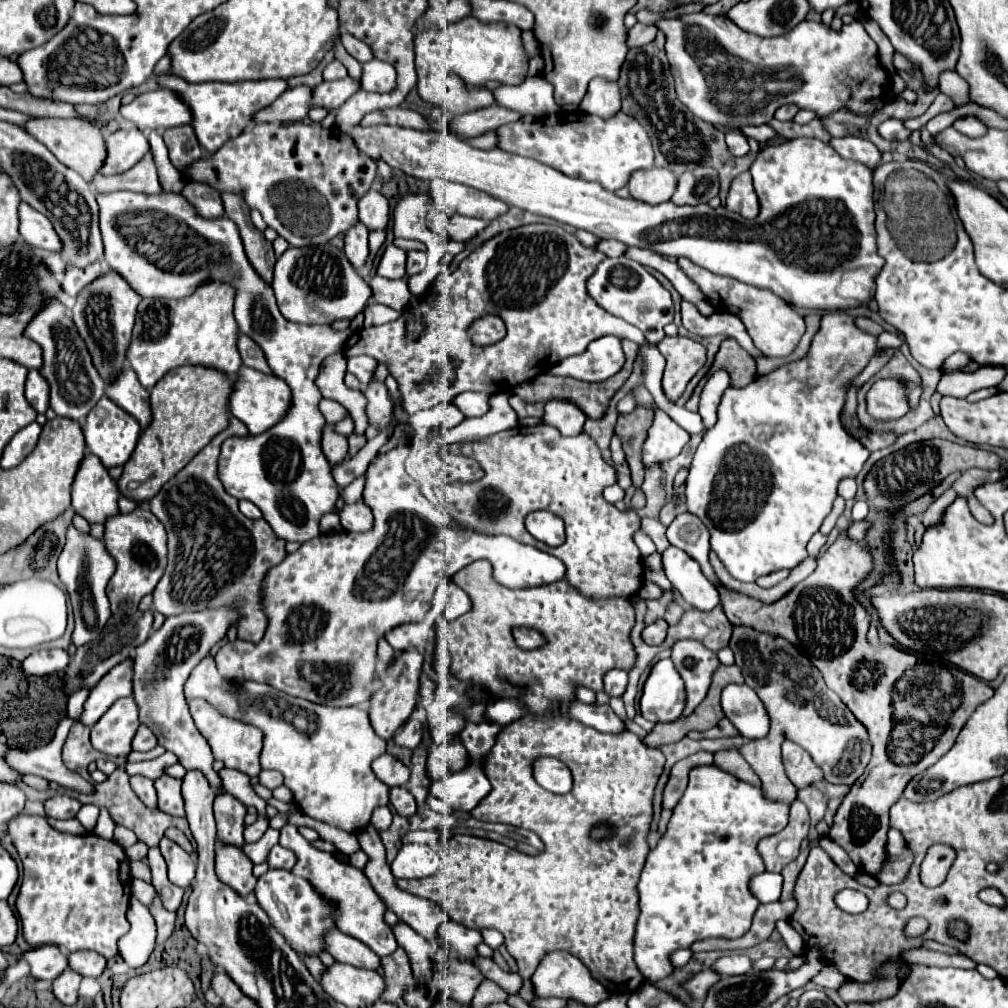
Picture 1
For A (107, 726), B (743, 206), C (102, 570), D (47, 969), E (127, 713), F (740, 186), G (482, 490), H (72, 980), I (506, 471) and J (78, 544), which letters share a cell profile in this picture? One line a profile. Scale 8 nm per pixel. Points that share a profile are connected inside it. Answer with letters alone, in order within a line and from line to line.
A E
B F
C J
D
G I
H

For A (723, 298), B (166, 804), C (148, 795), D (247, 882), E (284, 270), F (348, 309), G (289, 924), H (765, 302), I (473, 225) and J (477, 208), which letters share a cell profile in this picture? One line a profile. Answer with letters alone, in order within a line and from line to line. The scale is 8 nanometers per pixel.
A H
B
C
D
E F
G
I
J

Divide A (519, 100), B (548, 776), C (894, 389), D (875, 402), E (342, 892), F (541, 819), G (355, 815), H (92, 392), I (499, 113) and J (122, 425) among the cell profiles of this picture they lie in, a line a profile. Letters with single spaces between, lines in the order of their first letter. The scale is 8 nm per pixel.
A
B
C D
E
F
G
H
I
J

